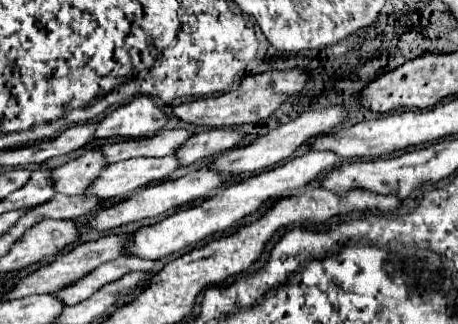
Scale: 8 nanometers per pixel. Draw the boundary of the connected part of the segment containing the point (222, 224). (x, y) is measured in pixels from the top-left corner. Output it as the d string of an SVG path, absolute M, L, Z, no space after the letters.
M312 150L312 152L306 152L304 156L288 160L286 164L276 166L276 168L272 168L268 172L258 174L258 176L252 176L252 178L248 178L244 182L230 184L224 190L220 188L212 198L206 198L198 206L174 212L174 214L166 216L164 220L152 224L152 226L144 226L144 228L136 230L134 232L134 244L130 246L128 254L136 254L136 256L148 258L148 260L160 260L160 258L166 258L166 256L170 256L170 254L174 254L178 250L196 246L196 244L200 244L202 240L206 240L206 238L210 238L214 234L222 234L222 232L226 232L230 228L236 228L240 220L244 220L246 216L254 214L256 210L260 210L260 206L266 204L268 200L278 200L286 192L304 188L306 184L316 180L320 172L340 166L340 162L342 162L342 158L336 152Z

